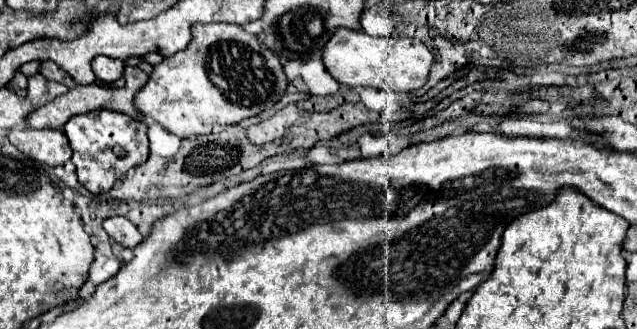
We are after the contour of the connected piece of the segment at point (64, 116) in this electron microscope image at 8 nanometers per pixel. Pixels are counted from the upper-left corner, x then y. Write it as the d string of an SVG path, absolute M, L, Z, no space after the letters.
M44 61L40 73L42 73L46 79L54 79L54 81L66 85L68 91L66 91L64 95L58 95L54 101L46 103L44 107L32 111L32 115L28 115L28 119L26 119L26 127L30 127L30 129L46 129L46 127L48 127L48 129L62 129L64 123L66 123L70 117L74 117L74 115L78 115L78 113L96 111L96 109L110 109L110 111L118 111L118 113L130 115L132 119L140 119L140 113L138 113L136 107L134 107L134 95L144 87L144 83L148 81L148 75L146 75L144 71L140 71L138 67L126 67L126 69L124 69L124 79L126 79L126 83L124 83L124 87L120 87L120 89L110 89L110 87L106 87L106 85L102 85L102 83L78 85L72 77L66 75L66 71L62 71L62 69L60 69L56 63L52 63L52 61Z

